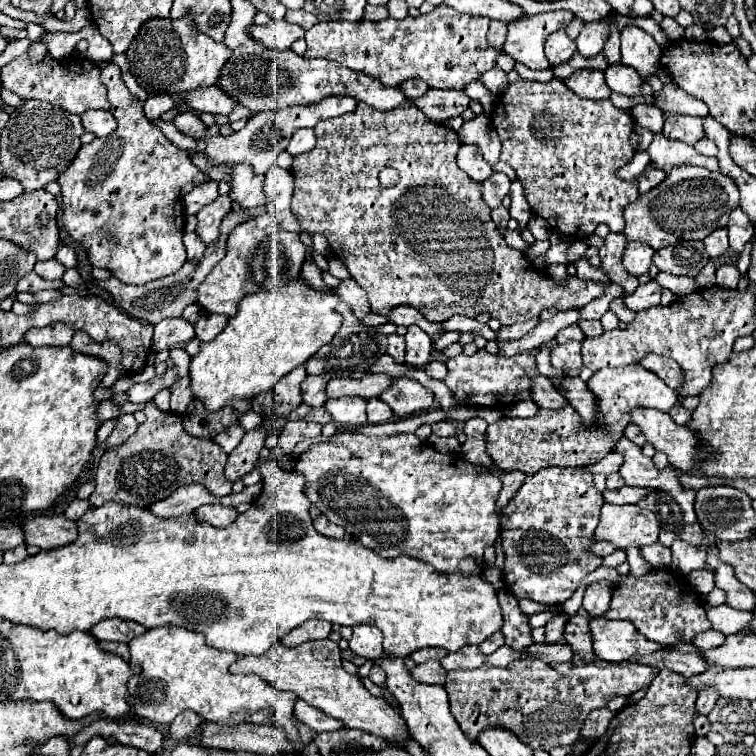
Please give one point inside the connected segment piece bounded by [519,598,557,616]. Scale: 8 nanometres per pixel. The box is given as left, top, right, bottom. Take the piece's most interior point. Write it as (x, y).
(529, 607)

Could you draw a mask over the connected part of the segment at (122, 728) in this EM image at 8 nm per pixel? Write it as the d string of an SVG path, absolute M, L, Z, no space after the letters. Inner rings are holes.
M93 720L83 730L79 730L75 736L69 736L69 746L85 746L93 736L109 738L113 736L117 742L127 746L137 746L139 750L153 752L157 746L163 744L163 734L155 730L153 726L147 726L143 722L117 722L117 720Z

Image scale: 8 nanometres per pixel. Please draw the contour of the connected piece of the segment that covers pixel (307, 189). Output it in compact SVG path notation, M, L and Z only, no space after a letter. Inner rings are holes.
M411 102L401 104L401 108L395 108L393 112L377 112L375 108L369 108L365 104L357 104L355 112L337 116L333 120L325 120L321 124L315 126L315 134L317 134L317 146L311 152L299 154L293 160L291 166L291 174L295 180L295 190L293 190L293 198L291 198L291 212L295 214L299 226L303 232L309 234L323 234L331 246L331 250L337 254L339 260L343 260L343 264L347 266L351 278L363 286L369 294L369 304L371 304L371 312L375 314L385 314L389 312L389 308L395 306L413 306L417 310L421 310L421 314L429 320L429 322L445 322L447 318L451 318L453 314L461 314L461 316L469 316L475 318L477 314L491 314L493 318L497 318L501 324L513 324L517 320L527 320L533 316L539 316L541 310L545 308L557 308L557 310L573 310L573 308L583 308L585 304L589 304L591 300L599 298L605 294L607 284L605 282L595 282L595 280L581 280L577 276L569 276L563 282L555 282L551 276L547 274L539 274L537 268L529 262L529 258L525 260L523 252L513 250L511 246L507 246L503 234L497 230L495 222L491 220L491 208L481 200L481 184L471 180L457 164L455 164L455 154L457 148L461 146L457 134L449 128L445 128L443 124L437 124L433 120L429 120L421 110L417 110ZM385 166L393 166L399 172L399 182L391 188L383 188L379 184L379 172Z

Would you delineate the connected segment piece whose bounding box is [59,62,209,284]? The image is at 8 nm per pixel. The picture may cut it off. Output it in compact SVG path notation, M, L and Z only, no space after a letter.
M107 62L101 70L101 84L107 86L107 98L111 102L111 114L117 120L117 130L107 138L95 138L91 144L83 144L77 160L59 176L61 200L63 200L63 224L67 232L85 246L89 262L95 268L105 268L125 284L147 284L151 280L175 274L187 260L183 234L185 234L185 210L181 204L181 186L193 182L203 184L209 174L199 170L187 150L181 150L165 138L145 114L143 102L137 100L121 80L117 64Z

